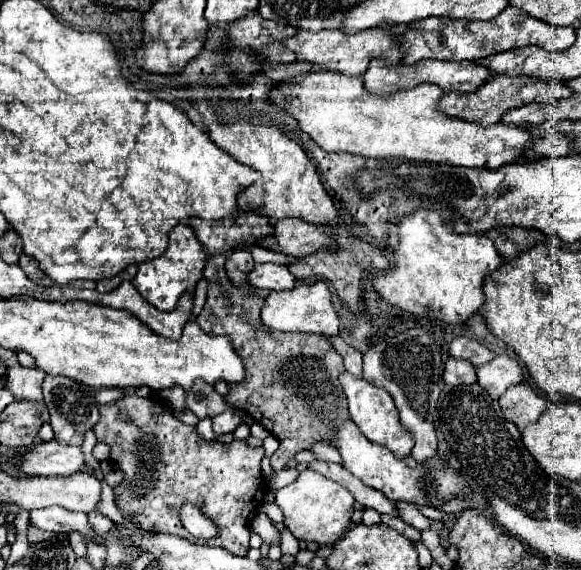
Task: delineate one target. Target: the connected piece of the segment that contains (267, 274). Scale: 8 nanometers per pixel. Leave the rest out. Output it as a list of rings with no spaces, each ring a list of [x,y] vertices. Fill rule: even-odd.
[[[274,263],[256,265],[248,277],[256,289],[290,291],[296,285],[296,277],[288,271],[286,265],[274,265]]]

